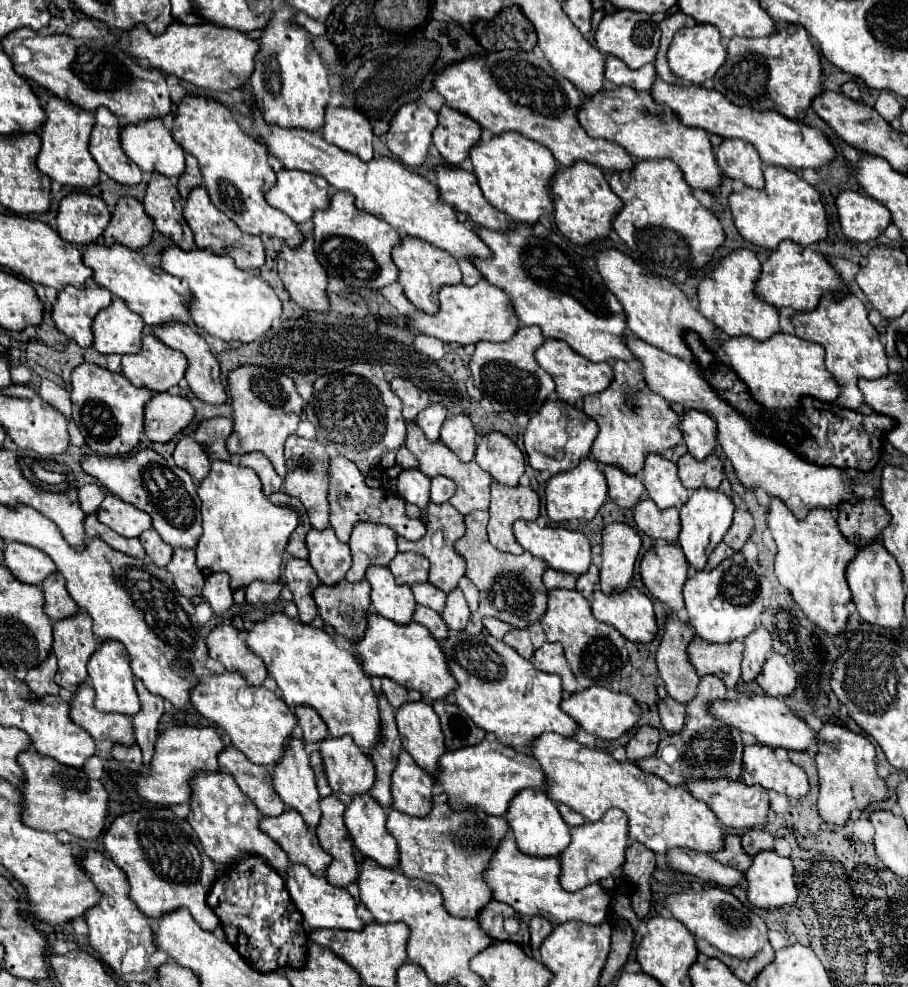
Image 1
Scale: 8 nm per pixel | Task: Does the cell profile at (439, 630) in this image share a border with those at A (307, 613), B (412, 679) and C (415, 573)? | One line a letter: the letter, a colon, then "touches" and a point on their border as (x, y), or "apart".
A: apart
B: touches (427, 628)
C: apart

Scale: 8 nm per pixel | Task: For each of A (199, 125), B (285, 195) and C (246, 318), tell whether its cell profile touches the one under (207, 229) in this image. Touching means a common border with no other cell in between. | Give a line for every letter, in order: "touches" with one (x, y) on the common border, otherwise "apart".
A: touches (227, 215)
B: apart
C: touches (221, 255)

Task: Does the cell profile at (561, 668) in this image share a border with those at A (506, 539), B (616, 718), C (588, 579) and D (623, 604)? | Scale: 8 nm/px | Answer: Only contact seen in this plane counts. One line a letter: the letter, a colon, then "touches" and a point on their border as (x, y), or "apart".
A: apart
B: touches (571, 693)
C: apart
D: apart

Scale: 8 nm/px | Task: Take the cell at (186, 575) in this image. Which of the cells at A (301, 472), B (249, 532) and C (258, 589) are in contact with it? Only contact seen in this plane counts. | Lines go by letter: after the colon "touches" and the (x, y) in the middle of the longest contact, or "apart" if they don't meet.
A: apart
B: touches (195, 560)
C: apart

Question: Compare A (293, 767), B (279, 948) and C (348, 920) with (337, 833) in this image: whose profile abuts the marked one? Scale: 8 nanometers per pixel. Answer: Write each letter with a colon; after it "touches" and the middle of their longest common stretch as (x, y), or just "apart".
A: touches (321, 814)
B: apart
C: touches (334, 885)

